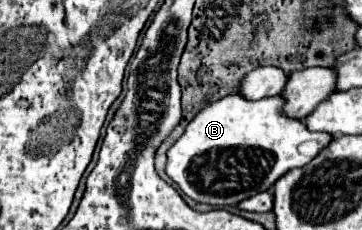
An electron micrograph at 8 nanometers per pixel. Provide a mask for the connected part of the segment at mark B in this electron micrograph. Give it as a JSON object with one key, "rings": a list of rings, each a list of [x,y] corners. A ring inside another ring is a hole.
{"rings":[[[238,94],[204,106],[168,150],[166,174],[192,200],[220,208],[268,190],[288,170],[306,166],[332,140],[326,132],[310,132],[300,120],[282,116],[282,106],[278,96],[248,102]]]}

